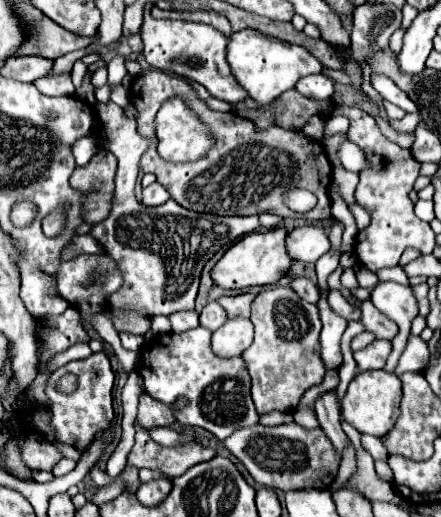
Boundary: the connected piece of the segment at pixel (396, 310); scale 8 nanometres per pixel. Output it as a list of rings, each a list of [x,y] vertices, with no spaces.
[[[380,282],[370,296],[372,304],[390,320],[396,320],[399,326],[398,335],[391,341],[390,353],[384,370],[393,373],[398,360],[404,351],[410,334],[410,324],[418,316],[418,304],[410,290],[410,286],[402,286],[398,282]]]

